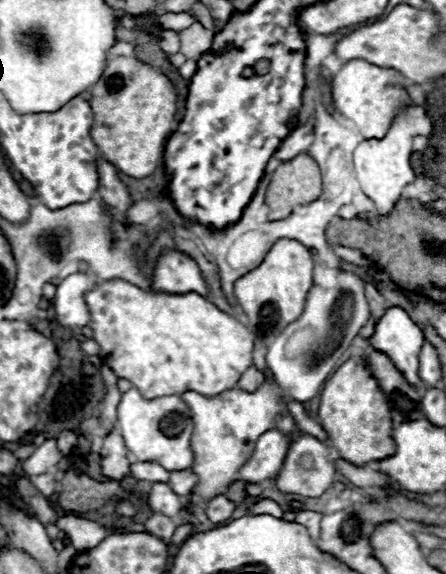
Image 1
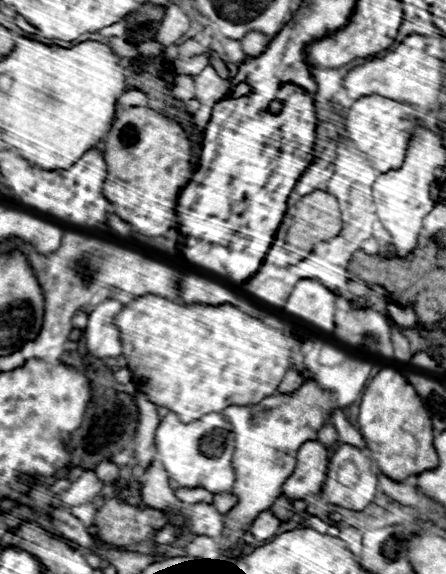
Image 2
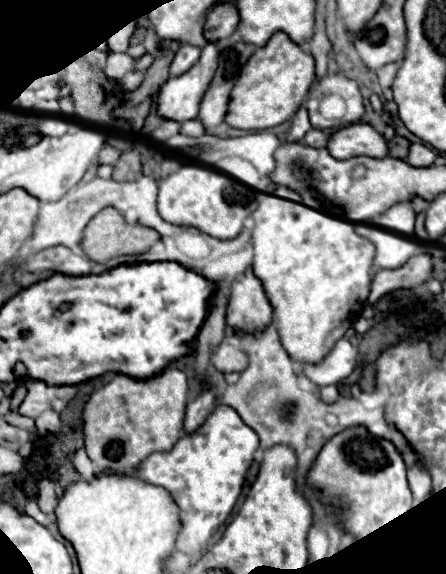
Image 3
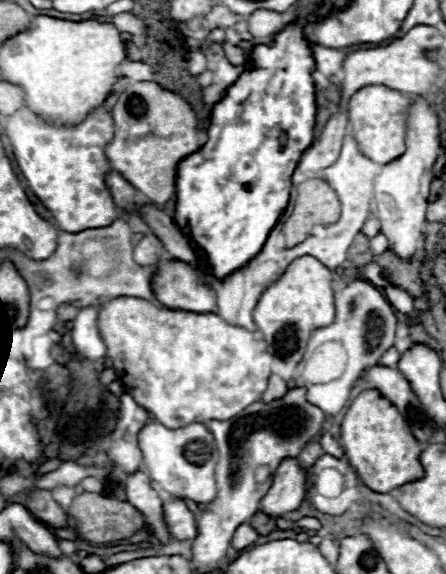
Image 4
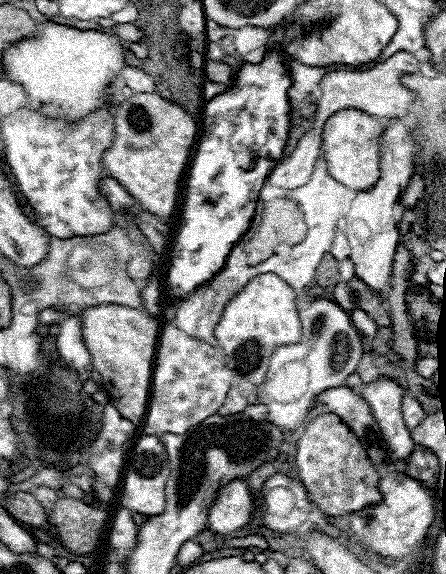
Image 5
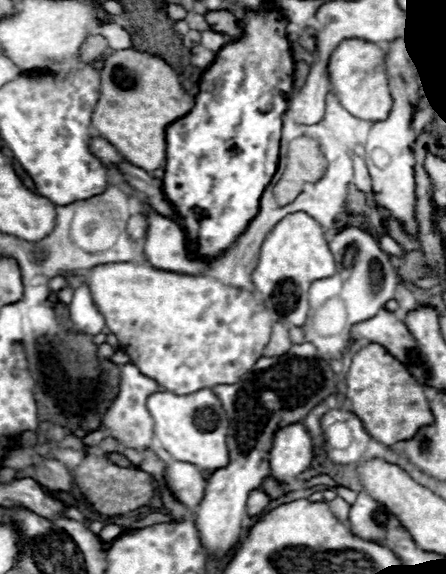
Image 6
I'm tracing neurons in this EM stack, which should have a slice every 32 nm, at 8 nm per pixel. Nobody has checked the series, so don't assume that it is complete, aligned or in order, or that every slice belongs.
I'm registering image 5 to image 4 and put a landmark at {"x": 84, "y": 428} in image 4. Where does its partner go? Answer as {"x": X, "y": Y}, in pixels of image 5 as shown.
{"x": 69, "y": 435}

